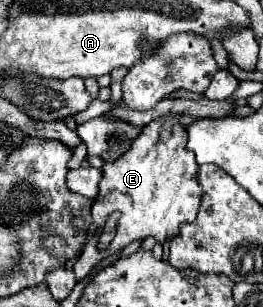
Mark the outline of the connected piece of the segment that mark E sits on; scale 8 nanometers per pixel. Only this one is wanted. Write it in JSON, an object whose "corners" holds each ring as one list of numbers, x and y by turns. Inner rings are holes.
{"corners":[[178,115,160,117,142,129,140,137,120,159,104,163,100,195,92,203,92,223,96,227,102,227,102,219,106,219,106,215,112,215,114,211,120,211,122,219,118,223,116,237,110,243,110,251,98,251,98,247,94,247,98,233,82,249,82,255,74,265,77,281,82,281,100,259,124,249,132,241,152,235,160,245,164,245,166,237,174,237,184,223,196,219,202,201,202,187,196,179,200,165,186,149,186,139,186,127,180,123]]}

